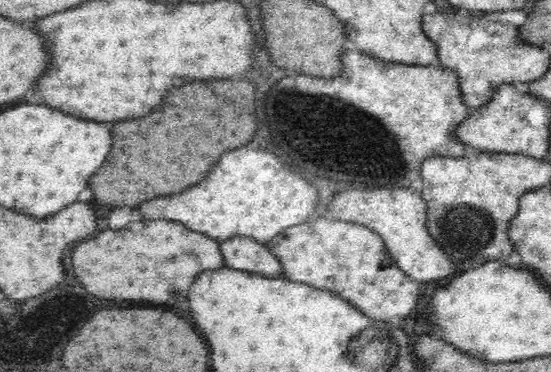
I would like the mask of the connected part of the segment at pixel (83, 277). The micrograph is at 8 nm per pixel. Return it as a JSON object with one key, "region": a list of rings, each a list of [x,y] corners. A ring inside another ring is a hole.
{"region":[[[138,221],[120,231],[104,231],[72,251],[74,273],[84,289],[98,299],[124,299],[176,305],[188,299],[188,287],[200,271],[223,268],[220,242],[188,231],[172,221]]]}

